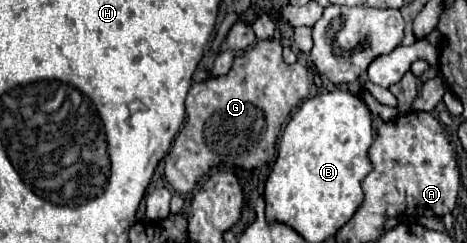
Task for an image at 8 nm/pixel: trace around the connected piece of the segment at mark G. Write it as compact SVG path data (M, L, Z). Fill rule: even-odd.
M276 39L258 41L250 49L242 51L234 59L234 67L228 75L212 77L202 83L194 83L188 91L186 99L186 123L184 131L180 131L174 139L174 145L164 157L164 177L178 193L190 193L198 181L212 169L212 165L228 163L244 169L260 167L268 163L276 153L276 137L282 129L282 123L290 115L290 111L308 97L310 79L308 69L300 63L288 65L282 61L282 45Z

